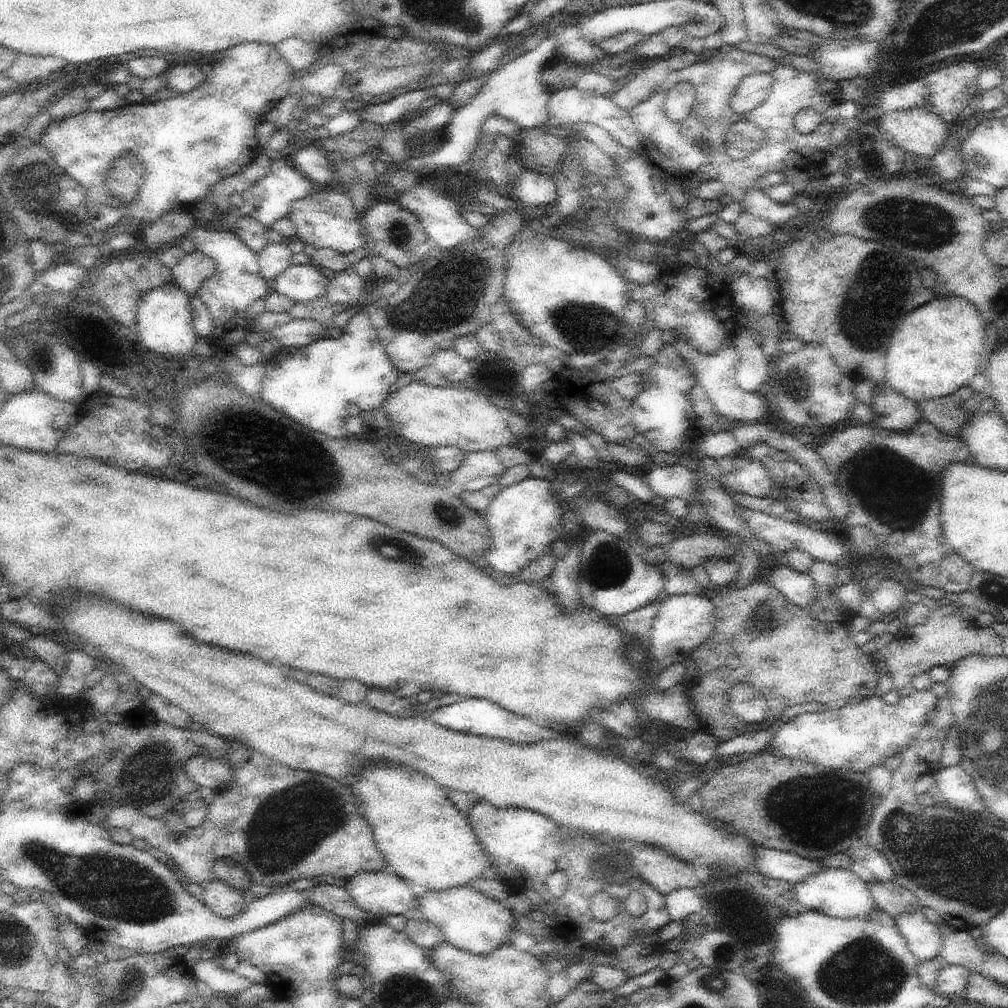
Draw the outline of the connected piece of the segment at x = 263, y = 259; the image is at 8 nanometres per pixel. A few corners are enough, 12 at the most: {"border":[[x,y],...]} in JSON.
{"border":[[269,244],[259,254],[259,274],[265,282],[287,272],[291,250]]}

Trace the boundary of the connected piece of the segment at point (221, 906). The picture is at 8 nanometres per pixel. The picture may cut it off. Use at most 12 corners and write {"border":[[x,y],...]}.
{"border":[[211,878],[199,890],[209,910],[225,918],[247,904],[239,888]]}

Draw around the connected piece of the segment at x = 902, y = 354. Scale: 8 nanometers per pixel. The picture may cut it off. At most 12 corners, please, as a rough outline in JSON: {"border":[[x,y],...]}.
{"border":[[935,298],[891,334],[883,386],[915,404],[969,386],[987,326]]}

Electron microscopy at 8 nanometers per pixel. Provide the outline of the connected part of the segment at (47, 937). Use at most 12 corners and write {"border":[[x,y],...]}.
{"border":[[37,898],[11,914],[31,932],[53,968],[61,918]]}

